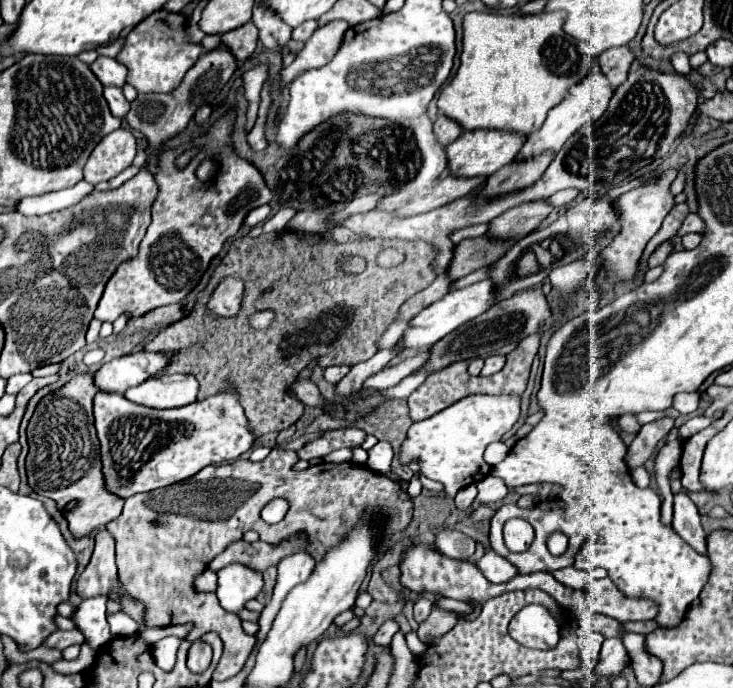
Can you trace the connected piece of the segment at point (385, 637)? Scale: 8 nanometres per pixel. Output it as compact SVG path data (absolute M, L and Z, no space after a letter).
M388 620L388 622L384 622L380 628L378 628L378 632L374 634L374 644L376 646L390 646L390 640L392 640L392 636L396 634L396 630L398 630L398 624L394 622L394 620Z

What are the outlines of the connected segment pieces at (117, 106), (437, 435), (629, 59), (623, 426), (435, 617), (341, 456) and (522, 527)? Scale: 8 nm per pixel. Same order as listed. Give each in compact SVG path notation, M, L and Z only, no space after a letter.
M106 86L106 88L104 88L104 98L108 100L112 114L114 114L116 118L124 120L124 116L128 114L130 102L124 98L124 94L122 94L122 88L108 88L108 86Z
M472 394L446 410L422 420L414 422L408 430L408 438L402 444L400 462L408 464L408 460L420 460L420 472L430 480L436 480L444 486L444 492L454 498L460 488L480 482L488 476L492 466L484 462L484 450L490 442L500 440L520 418L520 396L486 396Z
M610 48L608 52L598 56L600 70L610 82L610 88L616 90L628 78L628 70L634 62L634 54L628 48Z
M632 414L620 416L620 418L618 418L618 426L620 426L620 430L624 430L624 432L638 432L638 430L642 428L642 426L638 424L636 416L632 416Z
M434 606L432 614L428 616L428 620L424 620L418 628L418 638L422 642L428 642L434 636L442 636L444 632L448 632L452 626L456 624L456 614L454 612L446 612Z
M351 448L336 450L324 457L324 461L327 463L351 462L351 459L352 459Z
M512 518L504 524L504 542L512 552L524 552L534 538L534 530L526 520Z

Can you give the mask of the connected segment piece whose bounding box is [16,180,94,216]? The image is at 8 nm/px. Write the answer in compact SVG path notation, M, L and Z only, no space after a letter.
M78 182L72 188L66 190L58 190L58 192L48 192L42 196L32 196L32 198L24 198L18 204L18 212L22 212L24 216L42 216L42 214L50 214L50 212L58 212L70 206L76 206L82 198L86 198L90 192L94 190L92 184L88 182Z

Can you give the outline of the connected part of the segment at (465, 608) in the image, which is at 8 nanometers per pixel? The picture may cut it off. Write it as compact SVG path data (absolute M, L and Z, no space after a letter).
M438 596L436 598L436 604L440 608L446 609L449 611L462 612L468 615L473 612L473 608L469 604L465 602L454 600L451 598L446 598L443 596Z

